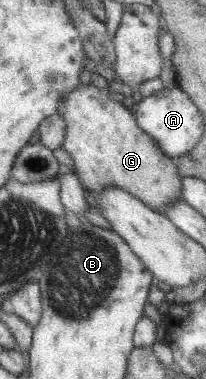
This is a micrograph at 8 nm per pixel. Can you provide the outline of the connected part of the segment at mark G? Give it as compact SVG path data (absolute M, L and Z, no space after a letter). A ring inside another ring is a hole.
M81 83L77 90L65 95L65 103L59 112L67 120L67 137L62 149L72 157L77 173L87 189L101 195L107 187L121 187L159 212L165 212L169 203L184 198L185 178L181 176L179 162L165 154L159 141L141 128L134 109L127 108L121 101L112 100L106 91L91 83Z

